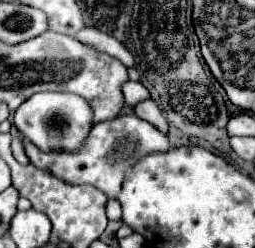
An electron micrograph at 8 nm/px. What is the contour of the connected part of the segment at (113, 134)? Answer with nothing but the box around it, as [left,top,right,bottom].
[24,115,170,199]

